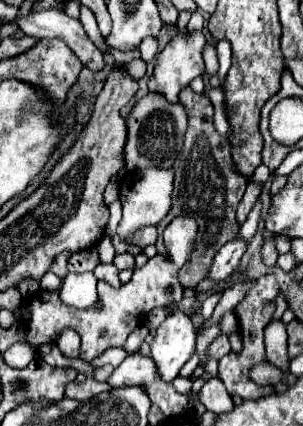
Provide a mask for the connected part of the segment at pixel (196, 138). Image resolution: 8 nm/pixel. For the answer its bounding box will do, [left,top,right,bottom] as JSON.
[157,86,247,290]

